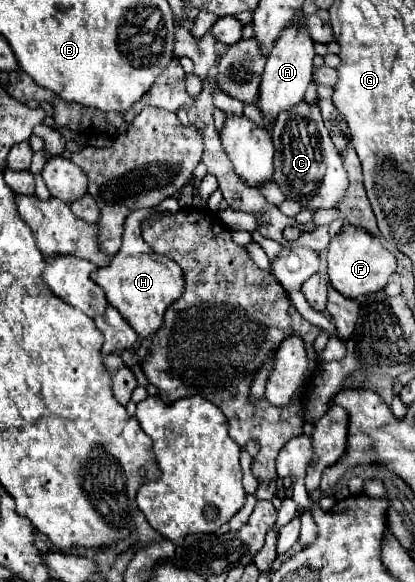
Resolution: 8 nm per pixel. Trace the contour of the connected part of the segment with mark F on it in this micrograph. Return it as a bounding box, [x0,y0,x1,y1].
[326,225,396,299]

